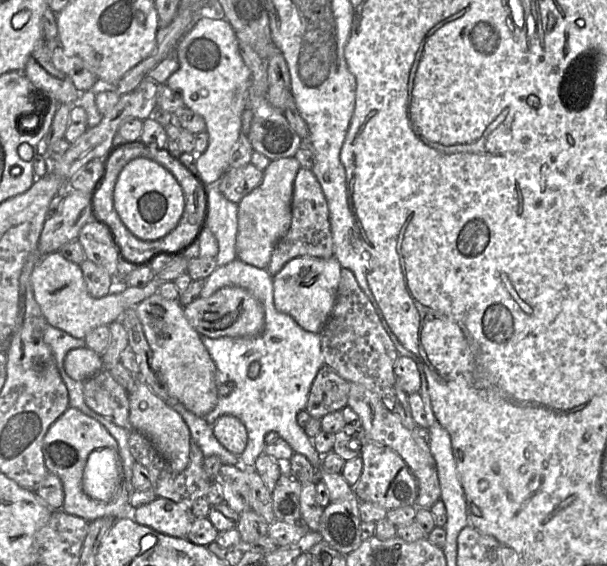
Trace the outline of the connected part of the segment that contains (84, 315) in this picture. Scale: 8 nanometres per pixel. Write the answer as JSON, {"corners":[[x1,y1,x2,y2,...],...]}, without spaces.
{"corners":[[58,251,42,256,33,268,30,279,34,298,38,303,47,323,55,328,67,332,75,338,83,339,93,329,102,325,110,325,114,321,121,320,121,317,126,309,136,307,146,298,158,293,162,282,166,282,159,281,155,275,155,278,143,288,129,287,124,283,123,272,120,272,120,276,113,277,113,291,104,297,94,298,89,294,86,288,80,265,66,260]]}

